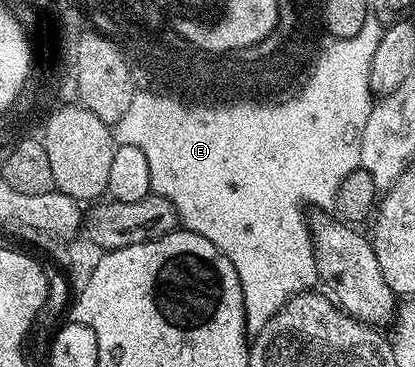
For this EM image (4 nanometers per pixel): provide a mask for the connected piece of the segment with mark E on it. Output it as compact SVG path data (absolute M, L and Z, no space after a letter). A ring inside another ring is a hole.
M370 16L362 24L362 32L349 38L329 41L329 46L324 51L319 51L312 66L316 78L312 78L312 86L308 86L308 94L304 94L300 102L292 102L292 106L280 106L280 110L256 110L256 106L236 106L236 110L180 110L176 102L164 102L164 98L138 98L135 95L130 108L126 108L126 112L114 123L114 138L117 143L142 148L146 156L146 164L150 164L152 193L161 194L176 207L179 225L210 240L210 244L214 244L214 248L218 248L218 252L222 252L222 256L226 256L226 260L234 264L234 272L238 272L238 280L242 284L244 315L248 321L249 331L255 332L262 329L294 295L303 294L305 290L313 289L317 285L312 232L309 219L304 219L304 205L331 207L335 203L336 194L343 181L349 174L360 169L362 128L366 128L366 116L370 116L374 105L374 95L370 88L370 60L374 56L374 51L378 49L378 40L382 40L383 31L384 26L381 22L375 16Z

